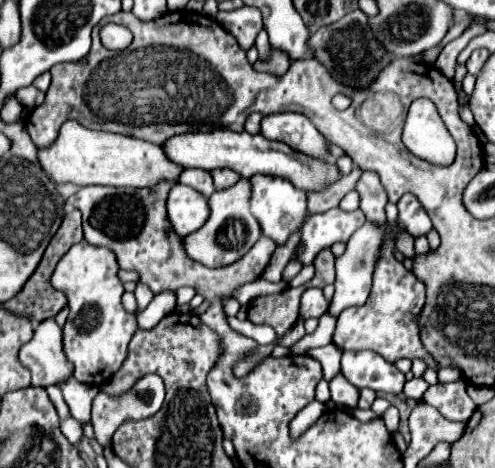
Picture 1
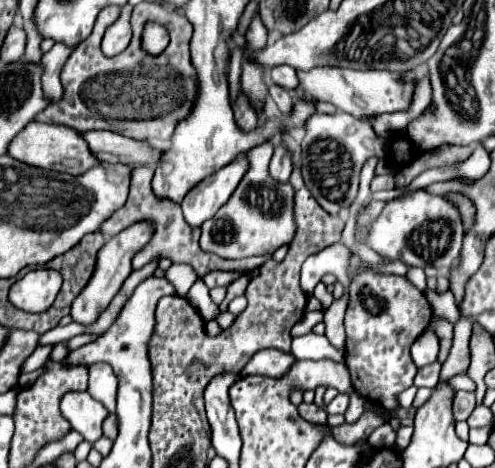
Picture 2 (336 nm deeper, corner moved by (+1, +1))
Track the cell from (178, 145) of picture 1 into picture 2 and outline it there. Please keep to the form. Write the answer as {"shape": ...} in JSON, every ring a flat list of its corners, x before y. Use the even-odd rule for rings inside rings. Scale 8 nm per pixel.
{"shape":[[91,130,81,134,87,142,91,154,103,164,149,164,161,158,161,152,151,148,147,142,137,142,131,138,123,138,121,134,107,132,107,130]]}

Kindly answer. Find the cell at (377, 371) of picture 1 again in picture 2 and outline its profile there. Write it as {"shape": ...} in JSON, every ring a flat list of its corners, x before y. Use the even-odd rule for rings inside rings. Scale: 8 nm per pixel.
{"shape":[[459,392,455,394,453,414,457,420,467,420,475,408,475,394,473,392]]}

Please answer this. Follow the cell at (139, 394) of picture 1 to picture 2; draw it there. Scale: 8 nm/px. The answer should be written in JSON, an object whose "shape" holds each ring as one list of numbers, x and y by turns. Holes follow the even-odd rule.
{"shape":[[109,414,109,418,107,418,107,422,103,424,103,434,107,436,107,438,111,438,111,440,115,440,118,435,118,417,116,414]]}

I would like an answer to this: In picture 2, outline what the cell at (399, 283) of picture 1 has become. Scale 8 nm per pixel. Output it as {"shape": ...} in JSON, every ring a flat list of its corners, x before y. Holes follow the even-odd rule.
{"shape":[[351,256,351,284,345,312,345,366,351,374,355,392,385,410,397,410,397,396,413,386,415,364,411,360,411,344,425,332,433,318,433,310,423,292,419,292,405,276,377,274,359,266,359,258]]}

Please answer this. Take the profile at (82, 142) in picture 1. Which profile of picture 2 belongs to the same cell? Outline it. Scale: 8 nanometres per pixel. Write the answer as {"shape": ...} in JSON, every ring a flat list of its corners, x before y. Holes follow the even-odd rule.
{"shape":[[29,122,11,142,7,148,7,154,23,164,43,168,43,170,57,170,57,172,69,172,73,176,83,174,83,170,89,170,91,166,97,166,95,156,87,150,87,144,83,142,81,134,77,130,55,126,55,124,43,124,43,122]]}

